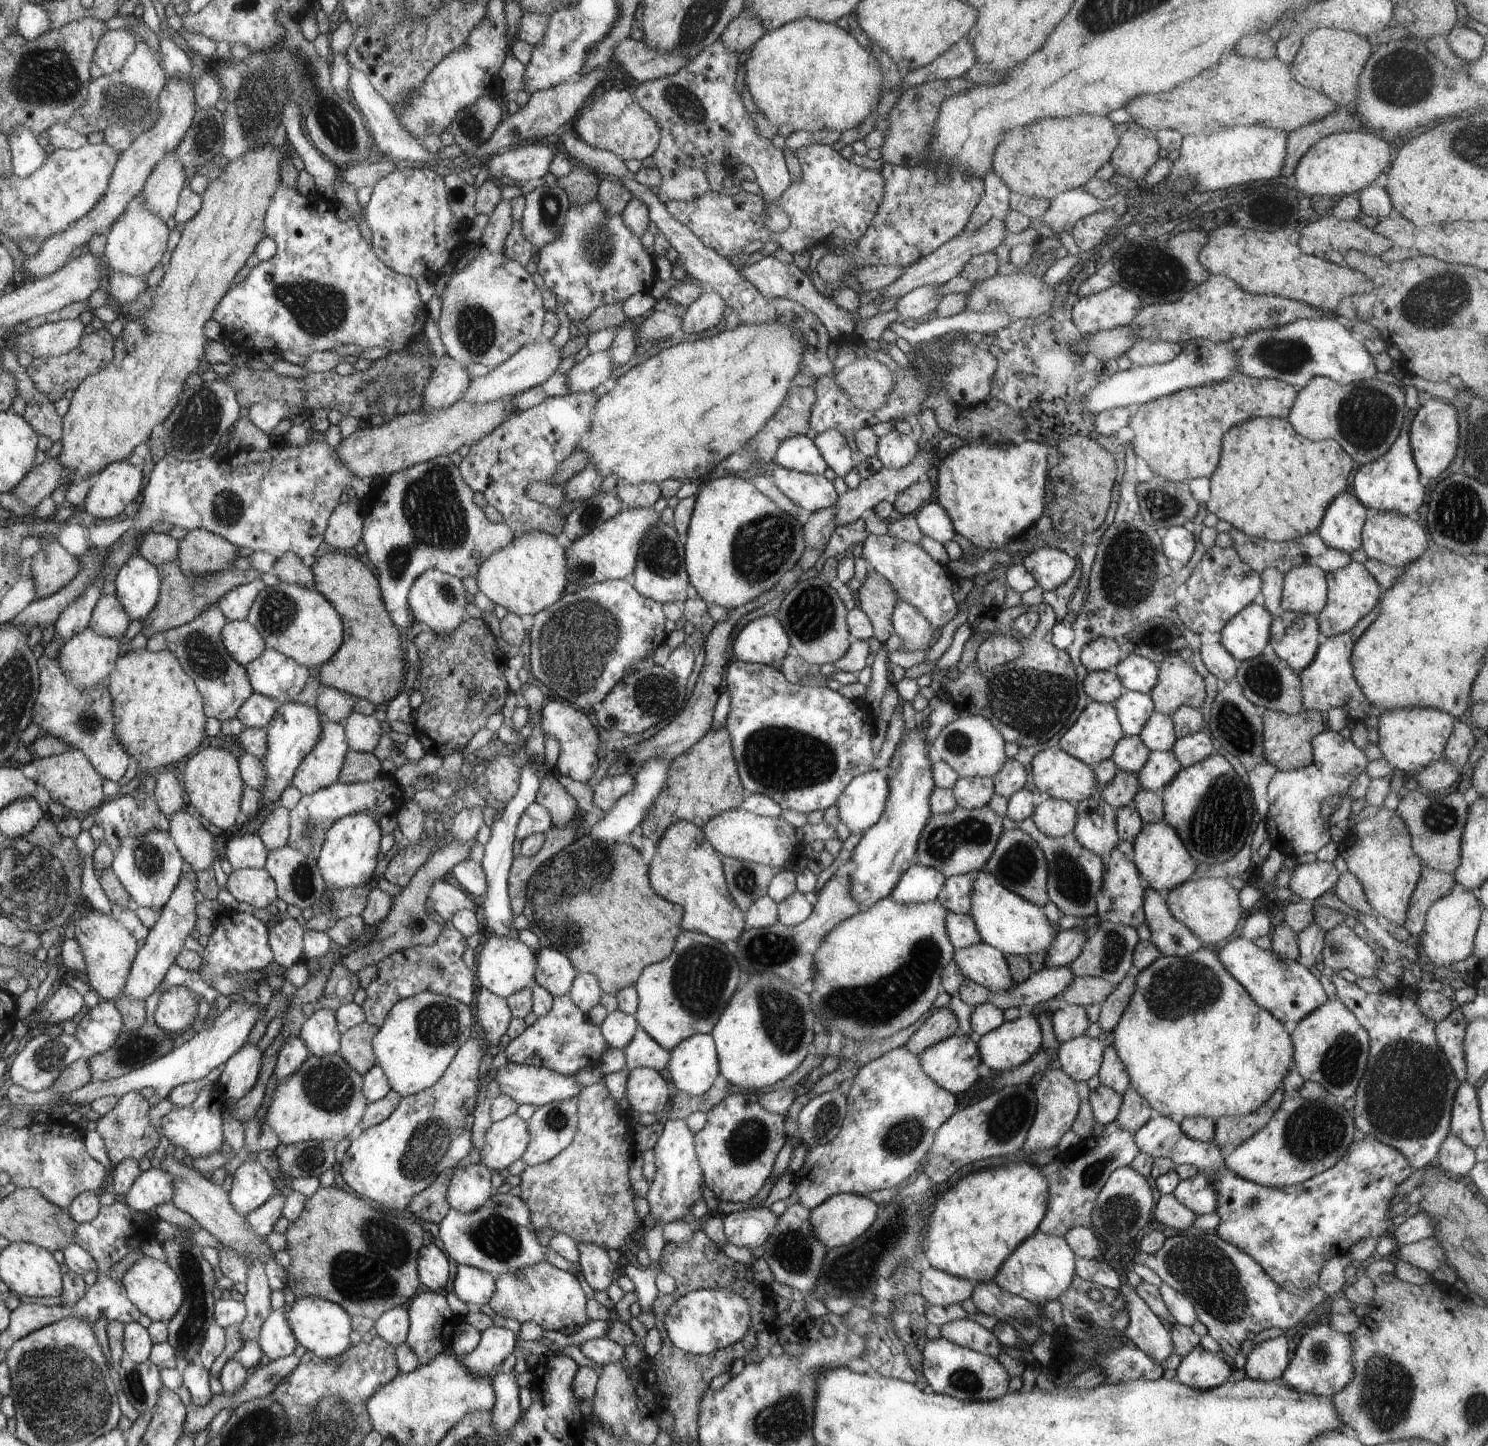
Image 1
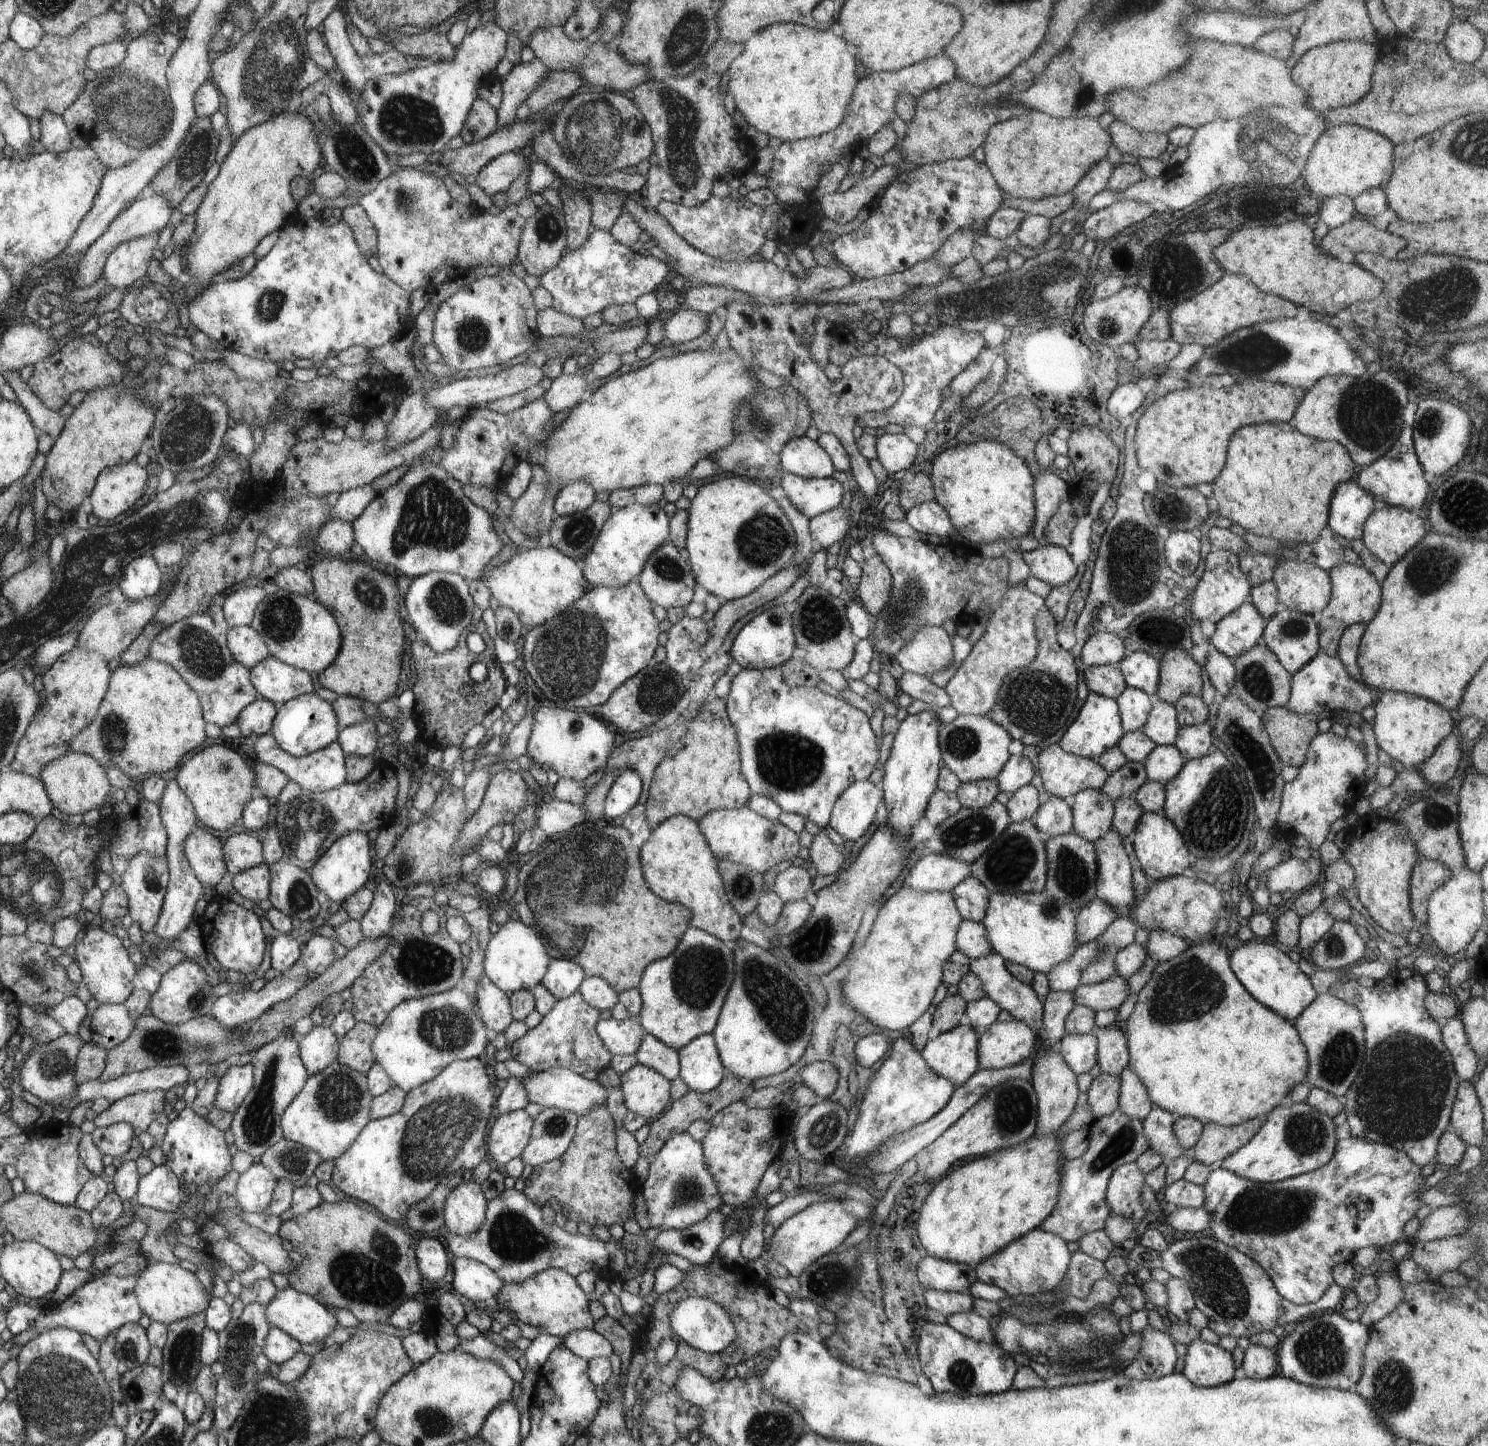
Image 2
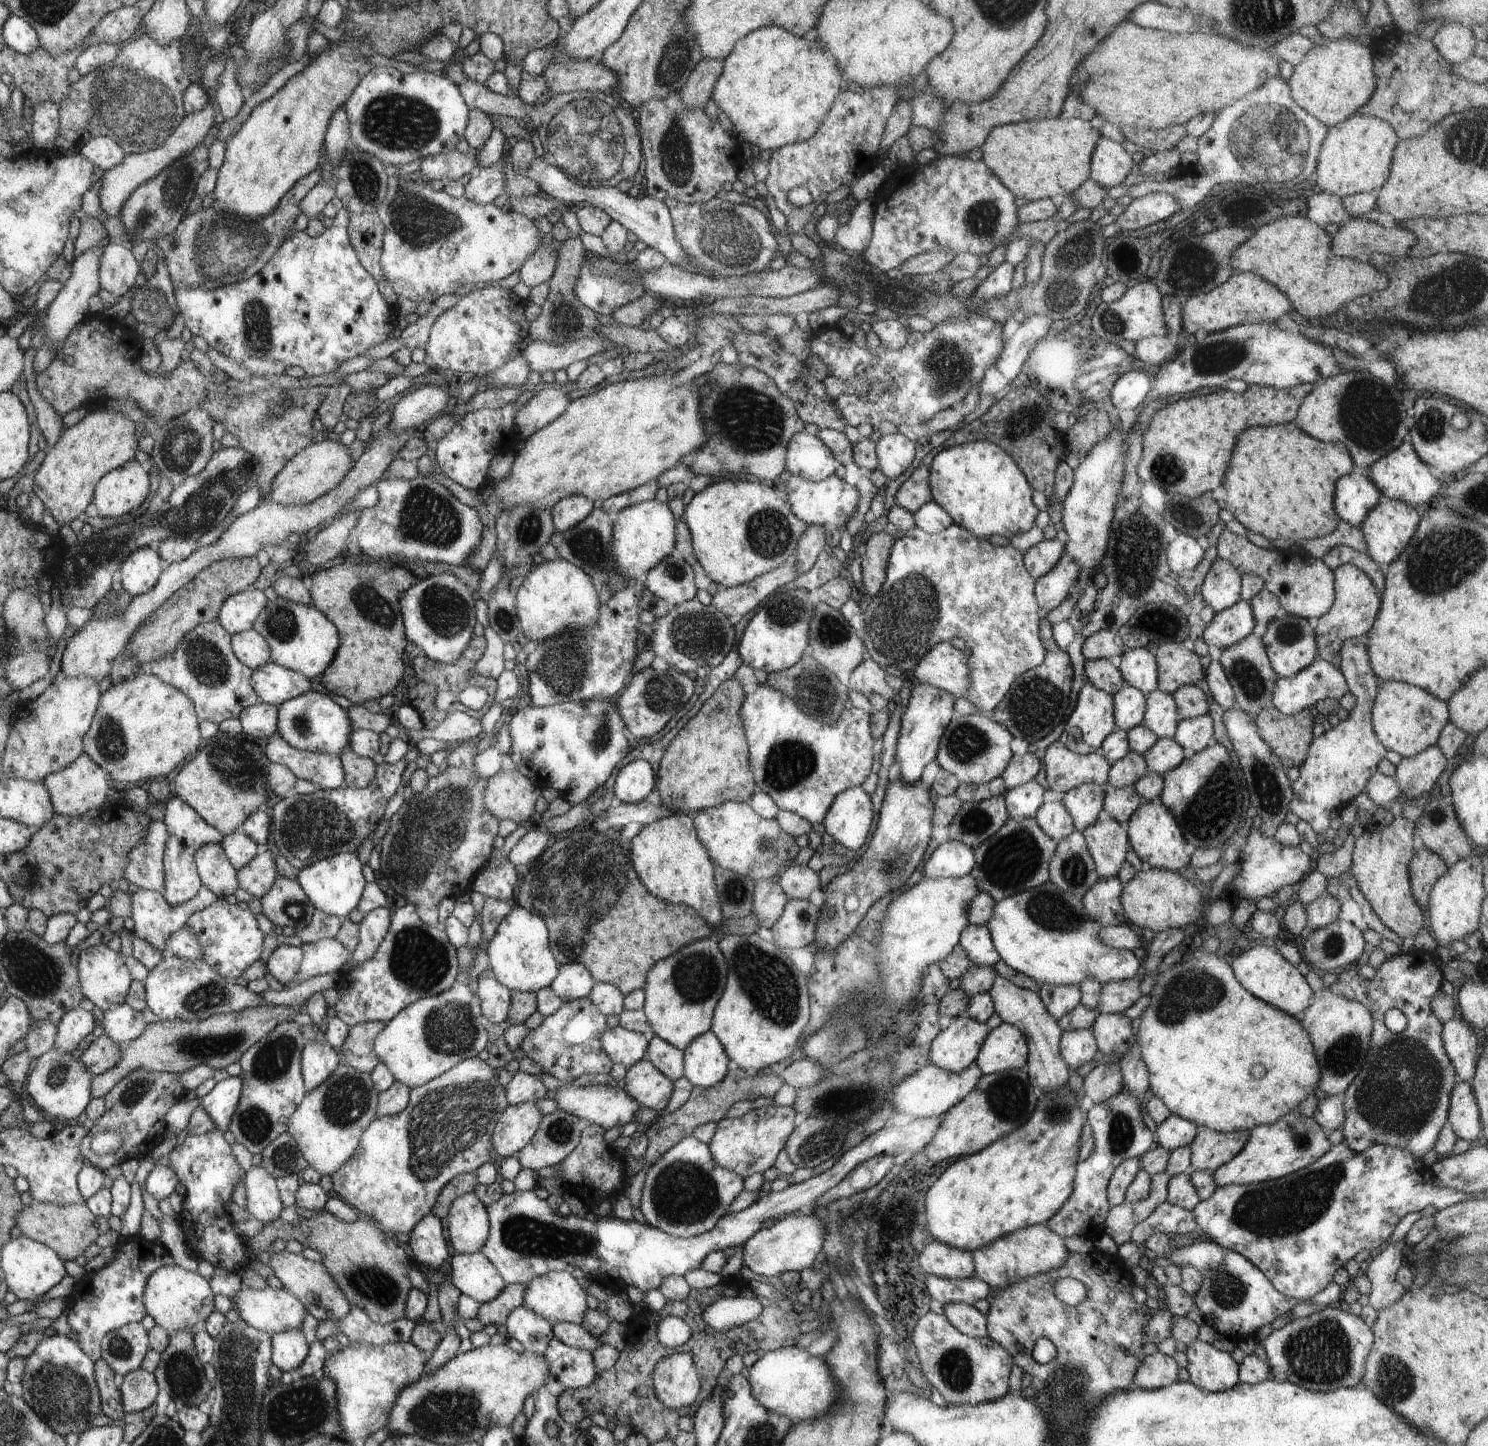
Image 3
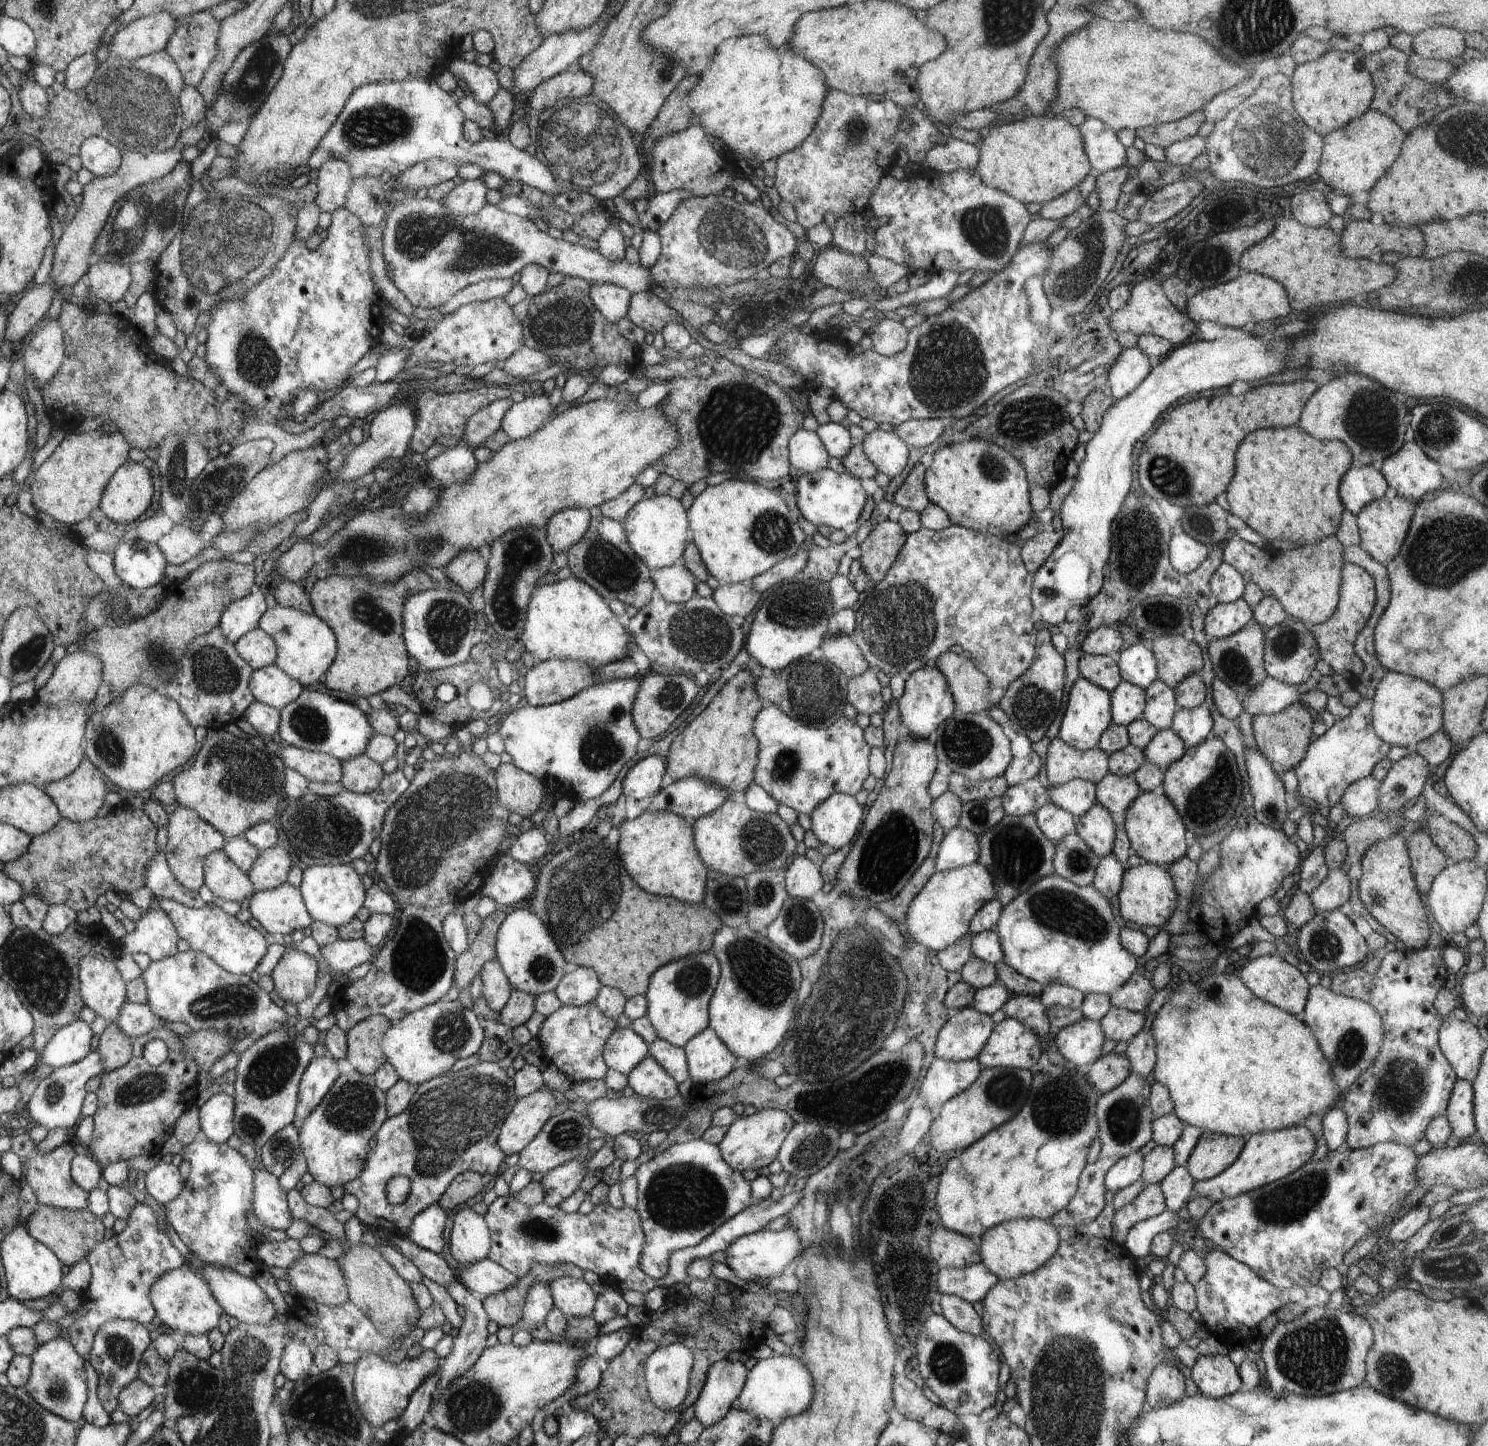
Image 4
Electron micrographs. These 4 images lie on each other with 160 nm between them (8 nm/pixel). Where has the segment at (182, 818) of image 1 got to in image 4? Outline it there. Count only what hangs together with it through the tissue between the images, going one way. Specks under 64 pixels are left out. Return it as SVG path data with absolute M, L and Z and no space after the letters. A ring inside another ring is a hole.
M223 850L208 854L204 860L204 884L216 897L244 902L255 894L250 876Z

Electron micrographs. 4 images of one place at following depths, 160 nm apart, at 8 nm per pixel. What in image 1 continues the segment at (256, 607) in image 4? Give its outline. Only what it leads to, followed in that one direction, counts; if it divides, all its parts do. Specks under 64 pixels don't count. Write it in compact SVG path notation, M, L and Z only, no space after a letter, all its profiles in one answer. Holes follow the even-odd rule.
M252 581L228 591L216 603L229 621L246 621L251 606L264 587L264 581Z

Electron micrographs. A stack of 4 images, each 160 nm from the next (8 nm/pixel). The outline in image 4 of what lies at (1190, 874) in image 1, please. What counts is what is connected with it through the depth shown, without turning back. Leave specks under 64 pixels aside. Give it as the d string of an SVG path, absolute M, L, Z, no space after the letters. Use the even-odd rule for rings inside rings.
M1142 792L1122 820L1132 852L1146 863L1167 867L1187 855L1186 826L1165 794Z

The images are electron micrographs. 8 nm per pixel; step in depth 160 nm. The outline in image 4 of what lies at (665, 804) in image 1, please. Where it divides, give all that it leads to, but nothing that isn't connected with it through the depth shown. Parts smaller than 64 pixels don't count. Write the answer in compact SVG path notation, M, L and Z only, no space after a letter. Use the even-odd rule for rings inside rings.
M748 669L738 672L734 678L727 681L727 684L724 684L724 687L712 698L712 701L709 703L709 706L698 714L698 717L691 717L681 728L682 731L674 741L671 743L669 754L667 757L667 772L676 780L685 777L699 777L700 779L706 779L707 781L712 781L716 783L719 787L725 787L733 793L733 797L739 797L750 788L755 779L755 769L759 763L759 740L758 736L755 735L755 718L759 717L760 712L762 711L762 702L760 698L756 696L754 692L754 682L757 682L757 678L754 678Z

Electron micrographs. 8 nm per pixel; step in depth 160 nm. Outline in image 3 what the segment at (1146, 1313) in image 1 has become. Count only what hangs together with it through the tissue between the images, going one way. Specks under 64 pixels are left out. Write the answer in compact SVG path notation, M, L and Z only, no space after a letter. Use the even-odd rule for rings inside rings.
M1152 1348L1149 1349L1144 1362L1137 1368L1133 1384L1149 1391L1160 1389L1179 1380L1179 1369L1174 1357Z

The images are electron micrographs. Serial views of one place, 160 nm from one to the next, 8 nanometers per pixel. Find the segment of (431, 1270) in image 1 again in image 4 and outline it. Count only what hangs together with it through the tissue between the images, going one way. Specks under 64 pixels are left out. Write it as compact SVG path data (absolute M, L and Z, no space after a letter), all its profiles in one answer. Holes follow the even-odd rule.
M438 1204L428 1206L414 1219L410 1232L404 1237L419 1248L441 1254L444 1248L442 1234L447 1218L446 1212Z

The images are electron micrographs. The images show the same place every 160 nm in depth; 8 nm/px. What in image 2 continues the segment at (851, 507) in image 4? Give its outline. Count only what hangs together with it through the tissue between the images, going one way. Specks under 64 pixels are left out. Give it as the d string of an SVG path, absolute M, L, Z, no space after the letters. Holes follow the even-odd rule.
M782 472L781 486L791 503L809 520L840 506L844 496L842 483L832 477L807 479Z

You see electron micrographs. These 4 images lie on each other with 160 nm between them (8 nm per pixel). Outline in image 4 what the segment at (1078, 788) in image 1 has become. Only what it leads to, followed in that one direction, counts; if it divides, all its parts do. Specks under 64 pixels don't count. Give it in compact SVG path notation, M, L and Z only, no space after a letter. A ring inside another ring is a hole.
M1059 737L1048 746L1046 776L1052 786L1060 786L1070 780L1086 780L1096 785L1109 772L1109 755L1101 750L1076 750Z

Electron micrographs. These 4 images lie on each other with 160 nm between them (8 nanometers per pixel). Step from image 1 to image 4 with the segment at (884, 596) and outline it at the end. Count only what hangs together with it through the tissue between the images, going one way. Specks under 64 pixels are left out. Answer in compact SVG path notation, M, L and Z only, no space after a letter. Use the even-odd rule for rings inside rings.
M886 520L873 527L870 535L859 545L862 549L859 562L872 581L880 583L884 579L906 538L907 533L898 522Z

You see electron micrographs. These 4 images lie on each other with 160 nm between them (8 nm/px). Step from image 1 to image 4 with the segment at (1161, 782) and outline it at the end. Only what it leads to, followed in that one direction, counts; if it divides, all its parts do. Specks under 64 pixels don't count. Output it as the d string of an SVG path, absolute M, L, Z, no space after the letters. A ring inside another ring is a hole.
M1168 728L1160 730L1143 749L1146 761L1156 764L1162 772L1168 768L1172 762L1176 762L1178 758L1182 758L1186 753L1187 748L1184 742L1180 740L1180 736Z

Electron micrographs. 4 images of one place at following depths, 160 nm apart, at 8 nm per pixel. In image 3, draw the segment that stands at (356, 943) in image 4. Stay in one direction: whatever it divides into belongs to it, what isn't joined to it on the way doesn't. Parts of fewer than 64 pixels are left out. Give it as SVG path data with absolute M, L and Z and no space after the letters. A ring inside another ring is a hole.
M337 938L322 939L315 943L302 944L303 962L294 981L285 983L284 988L294 987L312 976L340 970L349 961L351 951Z

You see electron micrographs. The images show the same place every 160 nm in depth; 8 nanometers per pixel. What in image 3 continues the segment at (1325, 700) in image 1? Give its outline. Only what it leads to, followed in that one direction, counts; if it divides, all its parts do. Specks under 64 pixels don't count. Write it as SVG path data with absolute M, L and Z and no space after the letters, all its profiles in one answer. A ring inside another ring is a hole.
M1316 657L1314 662L1291 677L1280 677L1272 695L1272 704L1286 716L1296 714L1300 710L1309 709L1312 704L1325 698L1342 698L1349 691L1345 676L1332 663Z

